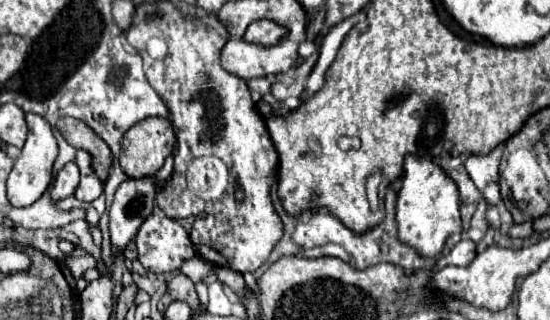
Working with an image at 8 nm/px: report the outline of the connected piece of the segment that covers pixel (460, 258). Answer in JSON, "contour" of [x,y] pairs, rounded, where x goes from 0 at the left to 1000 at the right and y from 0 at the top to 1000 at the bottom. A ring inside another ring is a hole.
{"contour":[[[838,753],[835,772],[827,772],[816,803],[802,803],[795,816],[795,834],[809,834],[809,828],[831,828],[831,834],[849,834],[860,809],[864,809],[867,784],[864,784],[864,759],[860,753]]]}

